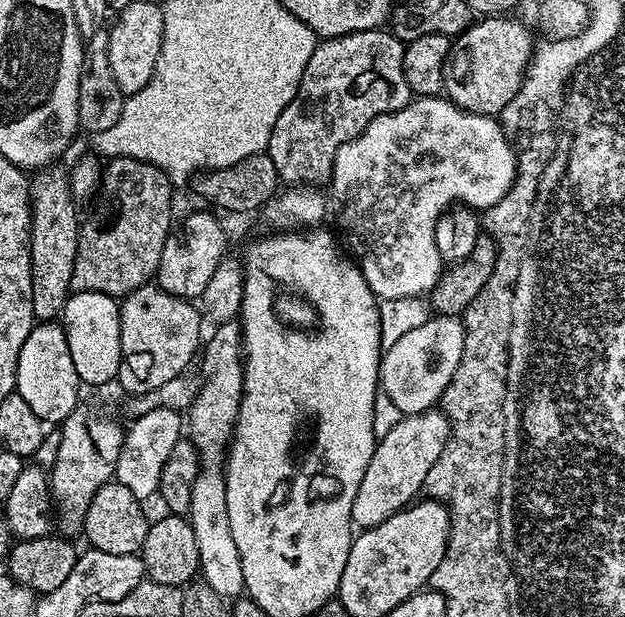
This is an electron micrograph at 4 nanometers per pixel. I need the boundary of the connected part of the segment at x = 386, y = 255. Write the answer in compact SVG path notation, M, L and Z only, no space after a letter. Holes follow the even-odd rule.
M442 95L414 97L404 107L372 119L372 123L368 123L368 127L364 127L364 131L360 135L356 135L356 139L344 143L340 147L340 151L336 151L334 174L328 182L328 190L330 189L331 194L329 193L329 196L332 201L332 196L334 196L334 201L338 204L338 225L342 228L343 233L341 233L341 236L344 241L344 236L346 236L347 242L345 241L345 244L348 249L348 244L350 244L351 250L349 249L349 252L356 258L368 287L374 292L375 297L382 301L391 301L392 299L422 297L429 294L435 283L438 282L439 277L441 277L444 263L440 259L440 251L436 251L436 223L444 210L451 208L455 203L461 202L463 200L462 196L466 193L464 201L469 208L475 211L488 211L493 205L500 203L500 199L504 199L506 192L514 185L516 174L518 174L518 158L515 146L512 144L506 130L494 117L485 117L482 113L470 113ZM458 161L466 161L466 173L462 170L462 165Z

